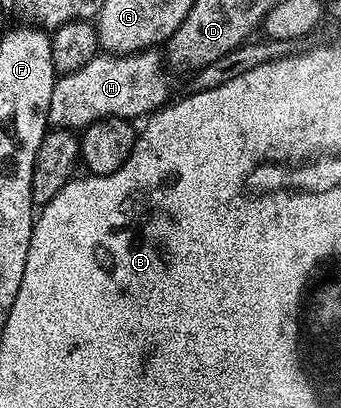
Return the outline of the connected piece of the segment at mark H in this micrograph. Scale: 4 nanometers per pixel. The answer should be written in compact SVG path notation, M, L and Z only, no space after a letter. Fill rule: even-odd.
M145 50L142 52L128 52L124 56L115 54L97 54L82 70L63 73L54 86L54 94L50 94L50 110L48 123L57 129L83 130L88 125L107 116L117 116L123 120L135 121L136 116L147 117L169 103L168 76L169 69L166 60L159 51Z

